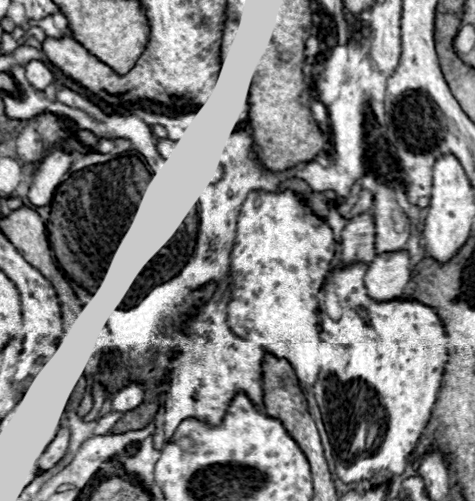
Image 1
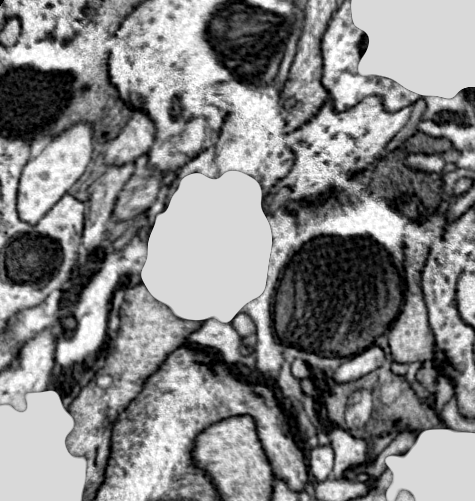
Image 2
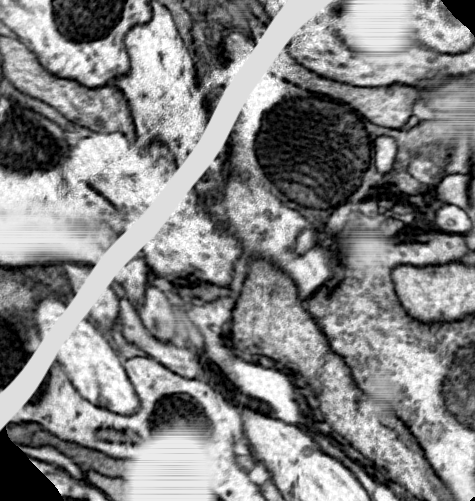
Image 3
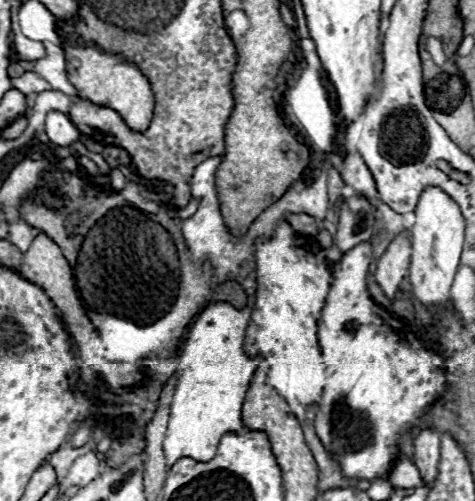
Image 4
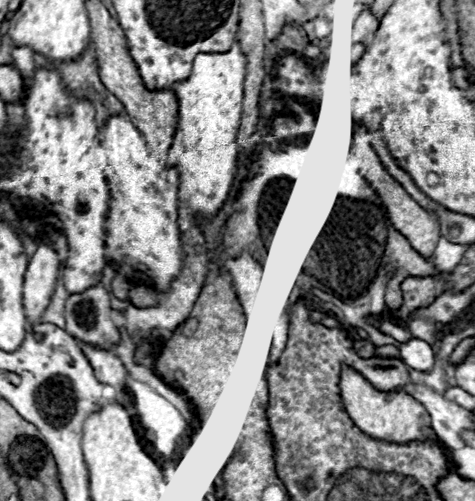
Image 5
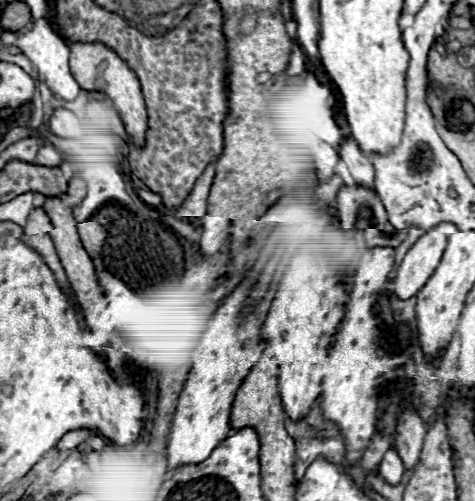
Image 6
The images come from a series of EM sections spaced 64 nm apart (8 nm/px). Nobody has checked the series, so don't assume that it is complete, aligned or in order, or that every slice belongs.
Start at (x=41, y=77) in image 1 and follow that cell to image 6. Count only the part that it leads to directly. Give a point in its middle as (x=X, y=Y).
(x=65, y=124)

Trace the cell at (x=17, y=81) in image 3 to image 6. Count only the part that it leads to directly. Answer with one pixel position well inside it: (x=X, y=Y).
(x=257, y=404)

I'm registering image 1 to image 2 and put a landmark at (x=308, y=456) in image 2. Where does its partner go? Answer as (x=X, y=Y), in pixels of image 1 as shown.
(x=53, y=78)

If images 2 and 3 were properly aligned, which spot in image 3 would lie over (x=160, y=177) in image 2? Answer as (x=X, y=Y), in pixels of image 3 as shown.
(x=145, y=281)

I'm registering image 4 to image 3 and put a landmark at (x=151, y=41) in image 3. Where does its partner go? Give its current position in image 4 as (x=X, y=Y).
(x=193, y=435)

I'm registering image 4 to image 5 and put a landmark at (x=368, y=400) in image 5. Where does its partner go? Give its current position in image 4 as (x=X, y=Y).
(x=123, y=101)

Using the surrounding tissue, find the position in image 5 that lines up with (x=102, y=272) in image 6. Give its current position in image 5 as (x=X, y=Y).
(x=375, y=210)

